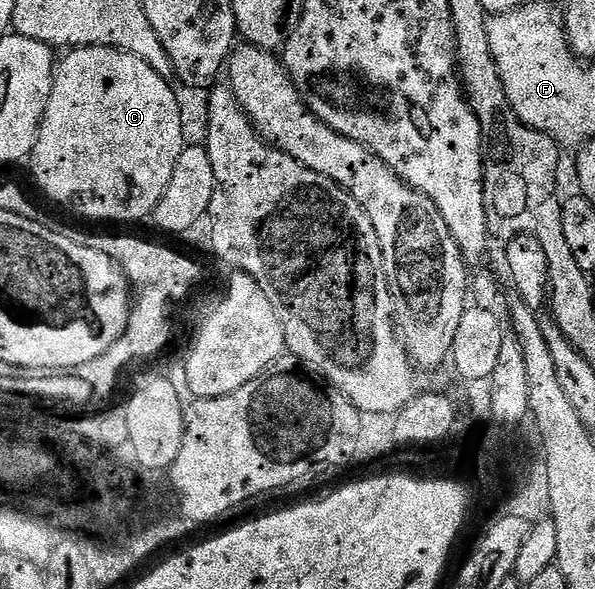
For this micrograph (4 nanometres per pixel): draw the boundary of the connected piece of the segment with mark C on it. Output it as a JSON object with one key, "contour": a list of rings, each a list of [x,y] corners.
{"contour":[[[75,48],[67,51],[66,56],[57,61],[52,82],[52,94],[48,98],[48,106],[42,115],[42,125],[38,127],[38,140],[34,151],[28,157],[28,165],[34,171],[34,180],[38,188],[50,200],[55,200],[62,208],[83,216],[86,220],[142,220],[153,213],[160,202],[164,190],[168,190],[168,182],[172,178],[172,170],[176,170],[176,162],[182,149],[187,147],[188,140],[182,133],[182,108],[178,105],[178,96],[173,92],[171,81],[165,80],[144,58],[136,58],[136,54],[121,52],[115,48]]]}

